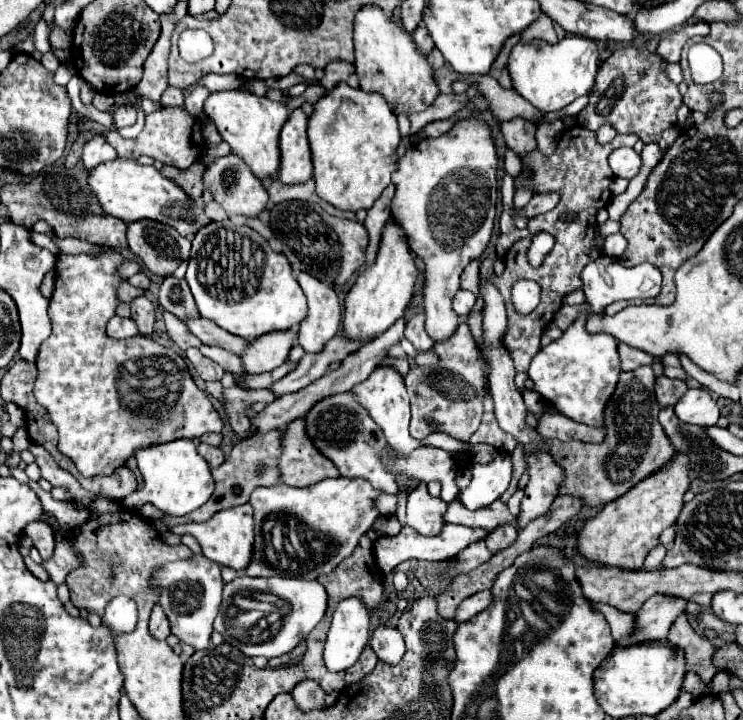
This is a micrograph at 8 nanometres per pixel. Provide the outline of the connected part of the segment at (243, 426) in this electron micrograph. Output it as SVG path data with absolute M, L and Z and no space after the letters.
M237 385L224 390L224 398L227 403L224 409L231 418L231 428L235 434L243 436L243 432L249 430L248 405L261 402L270 404L276 400L276 396L268 389L243 390Z

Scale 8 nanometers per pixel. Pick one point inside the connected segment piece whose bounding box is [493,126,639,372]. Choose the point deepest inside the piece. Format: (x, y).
(578, 171)

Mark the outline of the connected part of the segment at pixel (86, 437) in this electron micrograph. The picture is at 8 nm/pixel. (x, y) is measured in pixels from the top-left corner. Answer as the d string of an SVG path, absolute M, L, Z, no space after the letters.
M101 248L101 256L89 256L89 254L77 254L77 256L67 256L67 254L59 254L55 260L55 290L49 302L49 318L53 324L53 334L41 344L39 354L37 354L37 382L35 382L35 398L37 402L47 408L51 422L57 426L59 430L59 450L69 456L77 470L83 476L97 476L97 474L113 474L113 470L117 466L123 466L127 462L129 456L133 456L133 452L141 446L151 446L151 444L161 444L161 442L169 442L169 440L177 440L177 438L199 438L205 432L221 432L223 430L223 418L221 414L215 410L215 406L211 404L209 396L193 382L187 364L183 360L183 356L171 348L165 348L161 344L157 344L155 340L151 340L149 336L141 336L141 338L131 338L131 340L115 340L111 336L107 336L105 332L105 324L115 316L115 308L119 304L119 296L117 296L117 288L119 284L125 280L119 274L119 266L125 262L125 258L113 250L113 248Z

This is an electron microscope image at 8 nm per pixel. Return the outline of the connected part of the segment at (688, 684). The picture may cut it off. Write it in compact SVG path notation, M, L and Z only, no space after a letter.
M687 672L685 674L685 684L683 684L683 692L693 692L693 696L701 696L707 692L707 686L701 684L701 680L697 678L695 672Z

